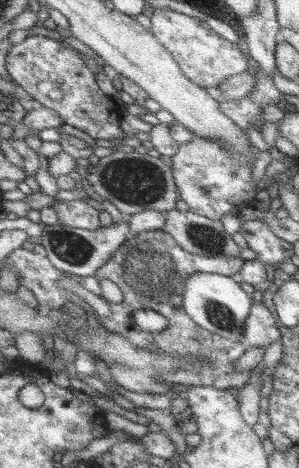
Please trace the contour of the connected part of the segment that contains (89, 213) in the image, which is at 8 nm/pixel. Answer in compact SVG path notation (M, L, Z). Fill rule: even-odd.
M84 200L56 201L52 207L56 211L58 222L64 226L89 231L101 227L99 212Z

